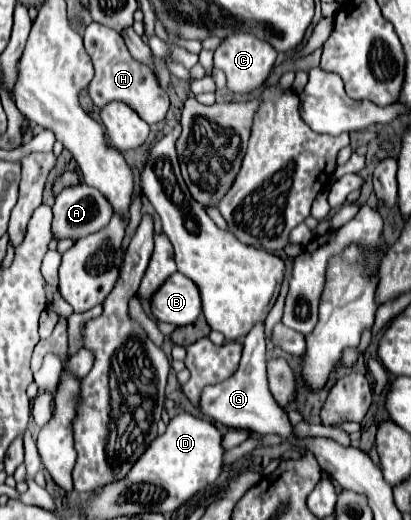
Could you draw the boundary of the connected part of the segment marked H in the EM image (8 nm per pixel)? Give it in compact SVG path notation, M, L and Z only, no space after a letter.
M90 23L84 33L84 47L94 63L94 79L90 81L90 97L94 105L104 107L110 101L124 101L128 103L148 125L160 123L166 117L168 111L168 93L160 87L156 75L144 65L132 59L130 51L124 45L124 39L118 31L104 27L100 23Z

